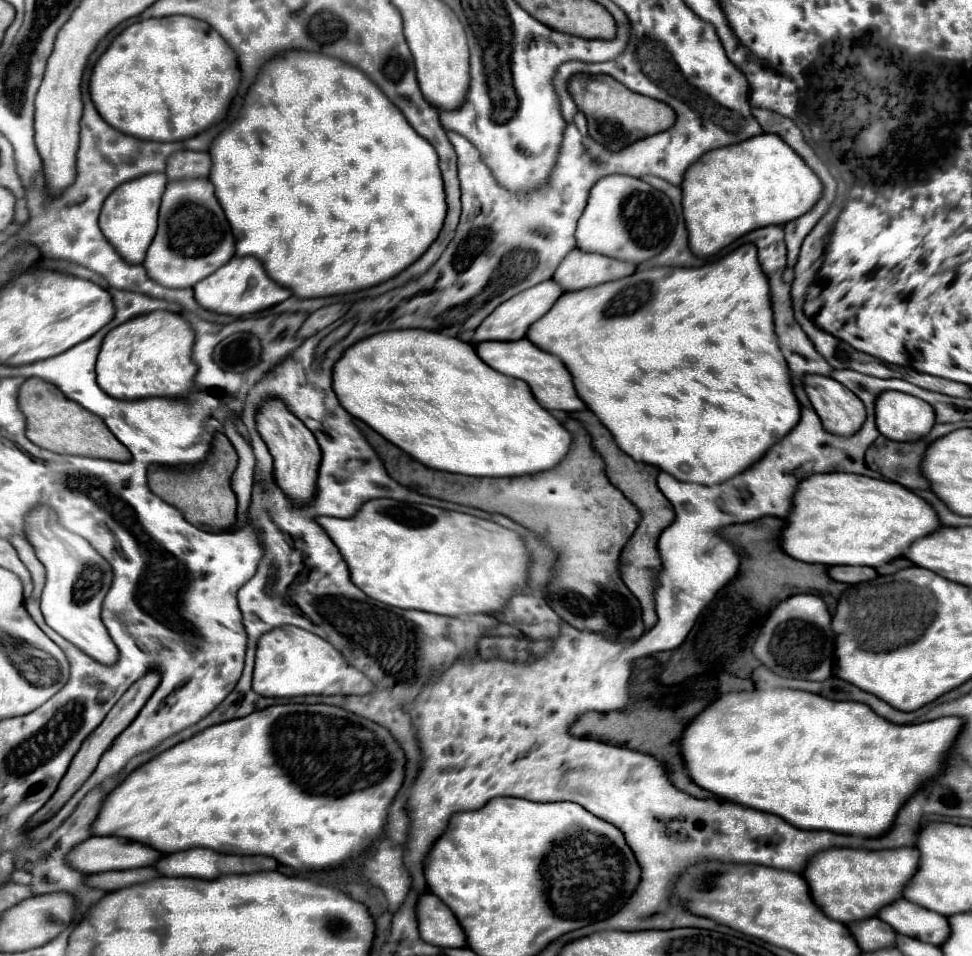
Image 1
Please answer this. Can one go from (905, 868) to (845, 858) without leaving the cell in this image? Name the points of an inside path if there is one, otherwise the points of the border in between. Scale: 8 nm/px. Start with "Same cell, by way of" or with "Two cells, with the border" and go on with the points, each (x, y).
Same cell, by way of (892, 863)

